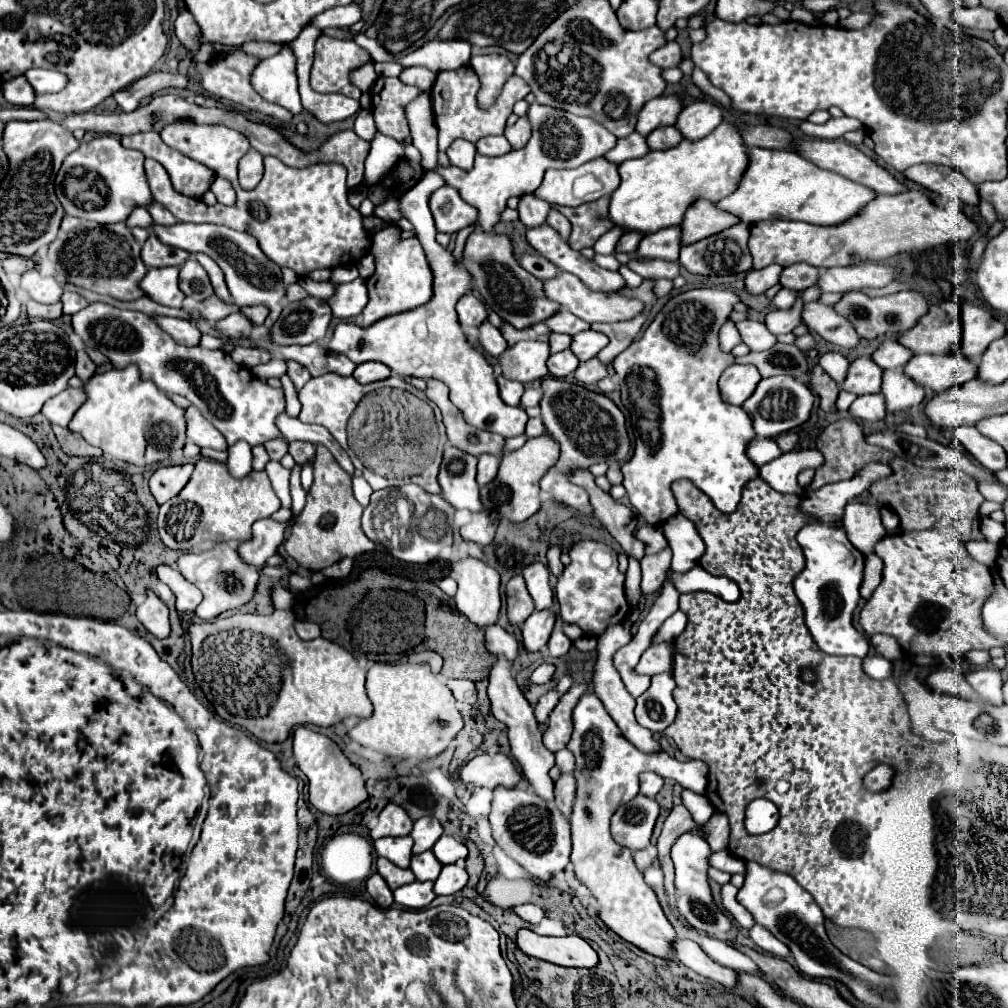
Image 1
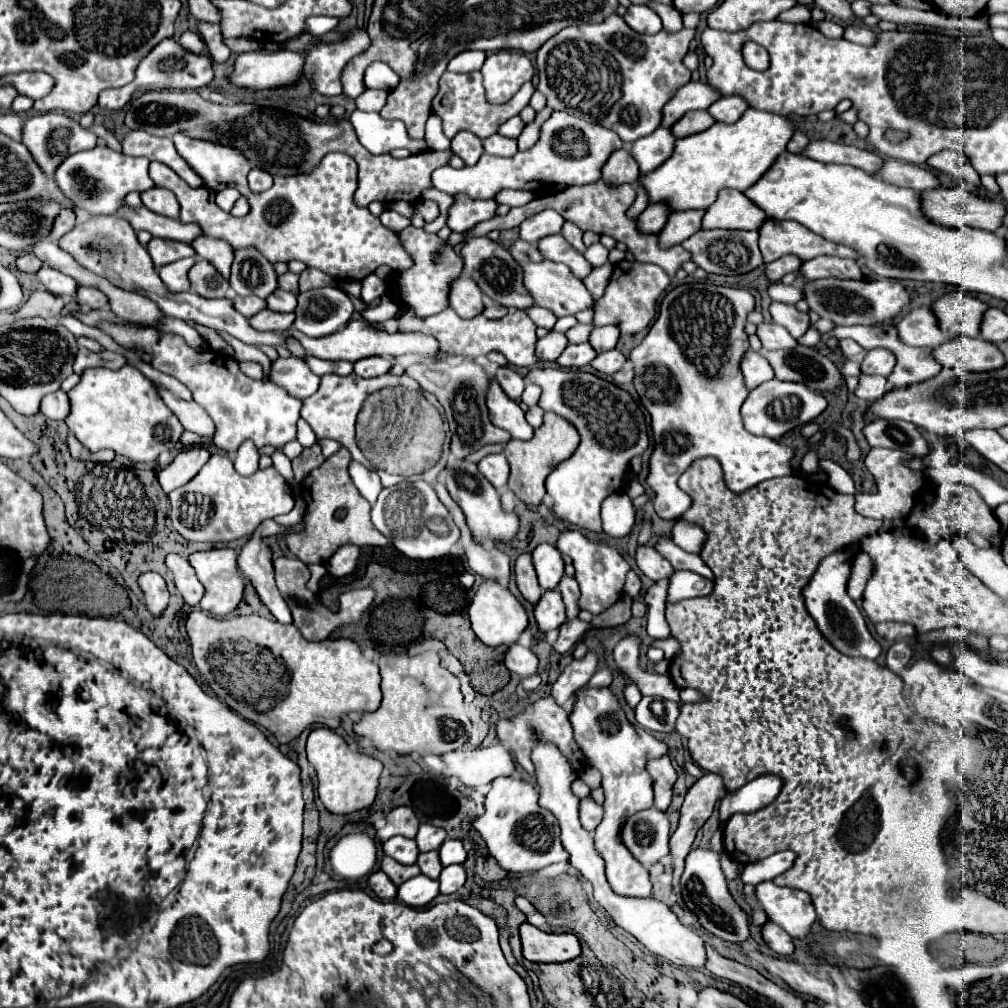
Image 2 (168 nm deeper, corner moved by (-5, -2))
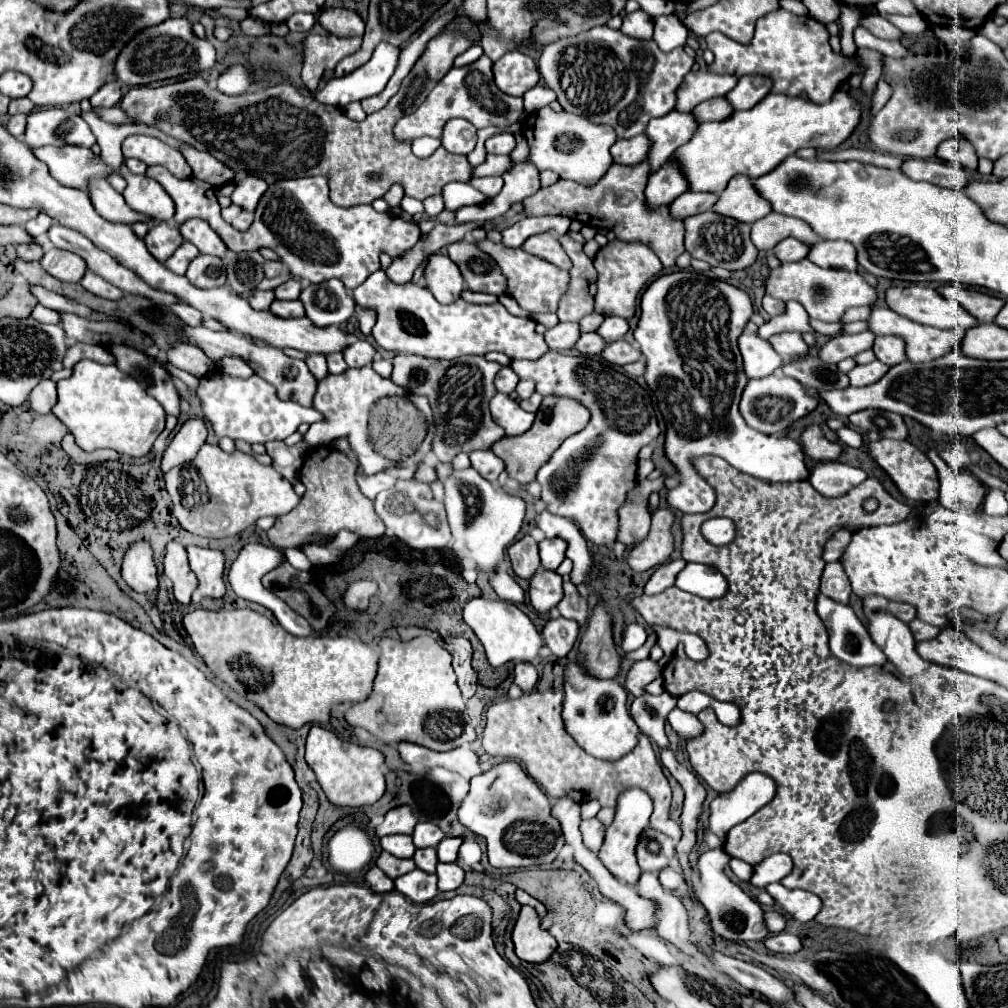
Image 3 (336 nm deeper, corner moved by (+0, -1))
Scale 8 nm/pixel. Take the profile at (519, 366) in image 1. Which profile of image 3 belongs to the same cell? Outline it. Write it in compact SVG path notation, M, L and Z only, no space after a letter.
M558 323L544 333L544 341L552 351L568 351L580 337L578 323Z

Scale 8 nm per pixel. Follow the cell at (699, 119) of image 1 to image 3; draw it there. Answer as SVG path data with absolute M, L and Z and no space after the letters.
M742 77L736 87L726 95L728 103L732 105L734 111L746 111L752 109L758 101L762 101L772 87L772 81L766 77Z

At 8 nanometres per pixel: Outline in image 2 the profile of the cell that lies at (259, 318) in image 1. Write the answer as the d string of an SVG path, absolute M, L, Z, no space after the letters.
M277 288L269 298L267 298L267 308L275 312L293 312L297 306L297 296L289 294L287 290Z

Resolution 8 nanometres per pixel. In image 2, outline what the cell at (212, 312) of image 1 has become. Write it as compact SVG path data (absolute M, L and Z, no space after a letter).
M233 296L233 304L235 308L245 314L247 318L251 318L251 314L257 314L261 310L265 310L265 300L263 298L257 298L257 296Z

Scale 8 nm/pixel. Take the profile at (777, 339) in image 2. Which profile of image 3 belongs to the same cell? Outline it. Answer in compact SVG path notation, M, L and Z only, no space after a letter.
M784 331L778 333L774 337L768 339L768 343L772 345L772 349L786 359L794 359L794 357L802 357L808 353L808 345L802 341L802 335L798 331Z

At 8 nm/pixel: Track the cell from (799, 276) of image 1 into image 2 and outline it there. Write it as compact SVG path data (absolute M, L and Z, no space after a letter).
M817 256L807 262L803 262L801 272L807 276L807 280L817 278L863 278L859 262L853 258L839 258L839 256Z

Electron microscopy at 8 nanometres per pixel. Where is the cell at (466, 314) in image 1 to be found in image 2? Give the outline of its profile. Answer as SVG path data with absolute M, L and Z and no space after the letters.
M459 276L453 280L453 286L449 286L449 306L451 304L461 318L473 318L483 312L483 292L471 278Z

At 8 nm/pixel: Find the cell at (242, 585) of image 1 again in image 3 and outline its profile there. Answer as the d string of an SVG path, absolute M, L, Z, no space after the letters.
M188 547L190 569L198 577L198 587L194 591L194 599L202 601L204 597L222 599L226 595L224 583L224 553L216 549Z

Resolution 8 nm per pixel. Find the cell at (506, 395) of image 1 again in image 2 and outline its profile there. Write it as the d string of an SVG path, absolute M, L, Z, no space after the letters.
M503 366L503 368L497 370L495 378L497 378L497 382L501 384L501 388L505 390L505 394L511 400L519 400L521 398L521 392L525 388L525 380L515 370L511 370L509 366Z

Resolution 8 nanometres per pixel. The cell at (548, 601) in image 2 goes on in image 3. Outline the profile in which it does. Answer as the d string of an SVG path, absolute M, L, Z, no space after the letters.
M538 569L536 575L530 579L530 603L538 613L548 613L554 609L562 599L562 577L554 571Z

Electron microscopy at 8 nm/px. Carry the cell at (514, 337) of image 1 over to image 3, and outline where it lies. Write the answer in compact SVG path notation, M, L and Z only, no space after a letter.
M384 271L372 273L360 287L356 287L354 299L362 307L376 309L377 320L372 336L380 347L388 351L414 353L432 359L456 359L462 355L486 355L490 351L500 351L512 361L536 361L548 351L544 337L534 331L536 323L532 319L514 317L500 303L472 305L458 299L452 305L442 305L422 285L392 285Z

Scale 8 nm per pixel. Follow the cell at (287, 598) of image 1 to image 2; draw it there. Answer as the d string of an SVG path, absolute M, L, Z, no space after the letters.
M255 532L247 540L247 544L241 548L241 554L237 560L239 568L241 568L243 576L253 584L259 600L271 610L271 614L281 624L291 624L293 622L291 610L275 586L271 550L267 548L267 544L261 538L263 538L261 532Z

